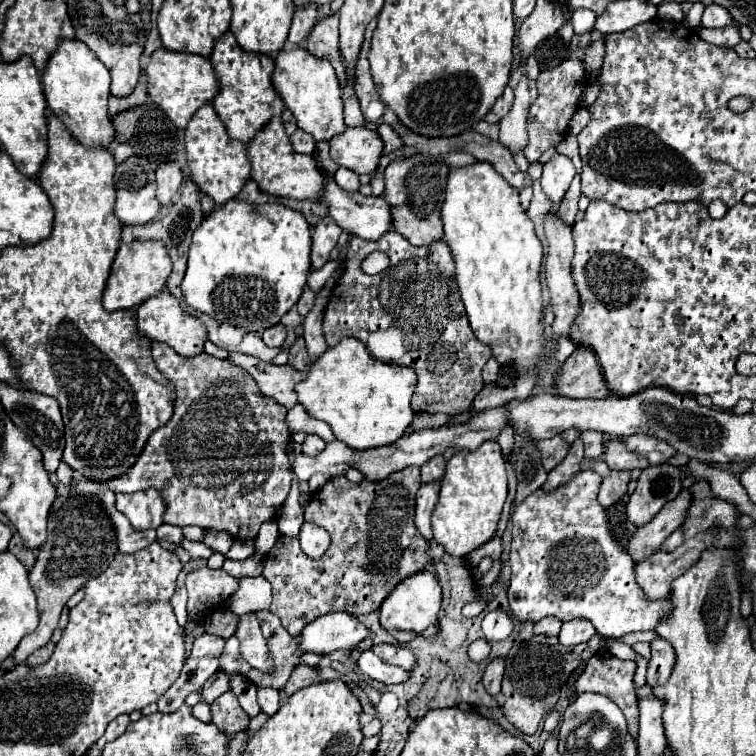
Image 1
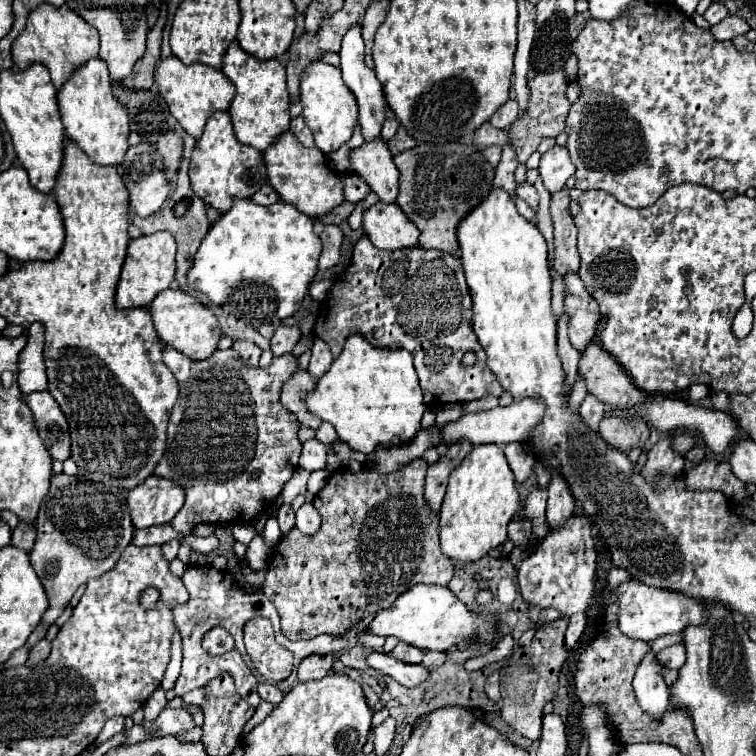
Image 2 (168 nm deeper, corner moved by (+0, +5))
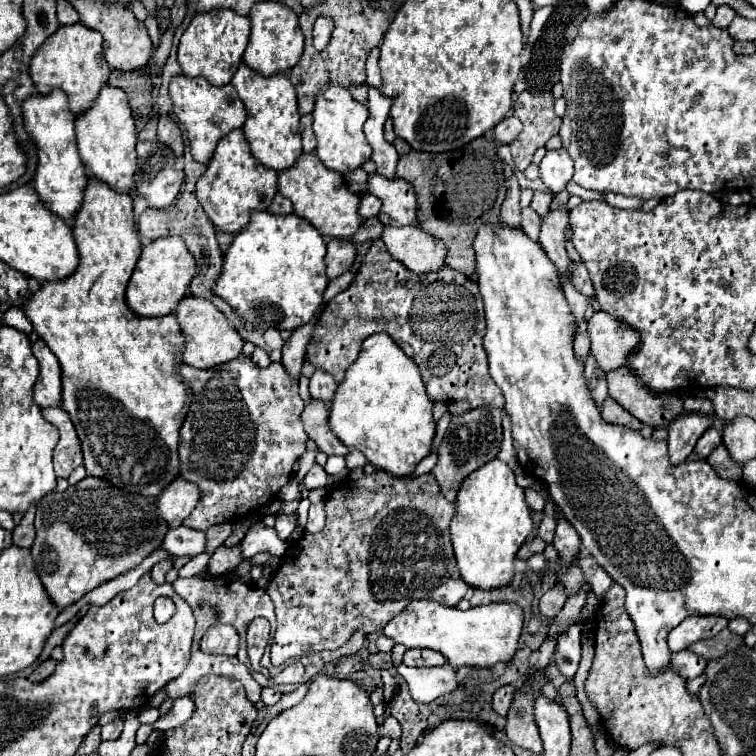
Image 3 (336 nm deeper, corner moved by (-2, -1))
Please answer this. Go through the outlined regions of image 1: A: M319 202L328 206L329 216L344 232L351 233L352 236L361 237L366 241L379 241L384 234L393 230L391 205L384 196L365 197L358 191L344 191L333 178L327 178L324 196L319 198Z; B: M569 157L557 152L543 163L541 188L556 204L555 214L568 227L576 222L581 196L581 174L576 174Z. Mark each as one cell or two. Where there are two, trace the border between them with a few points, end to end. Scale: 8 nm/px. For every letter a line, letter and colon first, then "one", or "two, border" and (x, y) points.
A: one
B: two, border (577, 174), (571, 180), (562, 198), (556, 205)

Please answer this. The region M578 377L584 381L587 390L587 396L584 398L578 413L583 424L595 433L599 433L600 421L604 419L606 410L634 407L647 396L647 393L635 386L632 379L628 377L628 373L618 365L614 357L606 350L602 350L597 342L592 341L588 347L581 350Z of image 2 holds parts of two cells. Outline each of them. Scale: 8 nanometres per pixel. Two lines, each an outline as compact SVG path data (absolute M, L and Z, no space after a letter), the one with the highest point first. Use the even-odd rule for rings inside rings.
M592 341L581 350L578 377L584 381L587 394L595 396L608 409L634 407L647 396L597 342Z
M587 394L578 413L581 416L583 424L589 427L589 430L599 433L600 421L604 419L606 410L608 410L607 405L599 402L595 396Z

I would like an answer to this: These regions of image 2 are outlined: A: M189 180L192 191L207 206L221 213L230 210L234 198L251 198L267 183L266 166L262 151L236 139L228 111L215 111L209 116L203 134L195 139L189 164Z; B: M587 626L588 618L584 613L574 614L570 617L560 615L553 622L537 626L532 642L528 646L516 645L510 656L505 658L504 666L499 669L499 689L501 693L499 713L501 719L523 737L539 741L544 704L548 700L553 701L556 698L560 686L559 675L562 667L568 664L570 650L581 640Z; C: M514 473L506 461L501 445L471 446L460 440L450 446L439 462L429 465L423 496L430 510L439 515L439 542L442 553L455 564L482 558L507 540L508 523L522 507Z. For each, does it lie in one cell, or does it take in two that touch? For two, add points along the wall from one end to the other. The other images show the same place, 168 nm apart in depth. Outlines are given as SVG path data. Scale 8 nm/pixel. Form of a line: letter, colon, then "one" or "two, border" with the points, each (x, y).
A: one
B: two, border (569, 617), (563, 640), (569, 650)
C: two, border (472, 447), (448, 476), (439, 514)

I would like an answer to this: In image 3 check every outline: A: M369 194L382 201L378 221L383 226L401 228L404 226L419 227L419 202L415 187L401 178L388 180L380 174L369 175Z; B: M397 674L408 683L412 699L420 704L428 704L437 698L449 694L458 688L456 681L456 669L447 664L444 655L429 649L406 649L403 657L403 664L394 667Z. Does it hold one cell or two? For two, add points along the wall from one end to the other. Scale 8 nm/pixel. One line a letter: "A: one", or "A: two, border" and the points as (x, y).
A: one
B: two, border (403, 662), (405, 665), (411, 666), (446, 664)

